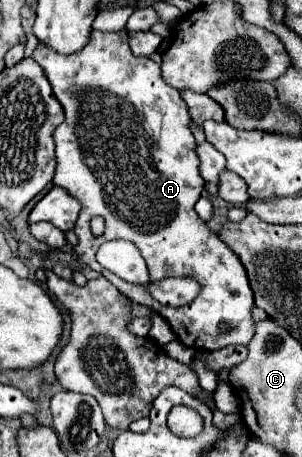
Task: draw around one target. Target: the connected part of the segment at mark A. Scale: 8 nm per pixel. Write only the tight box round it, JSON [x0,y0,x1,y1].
[33,30,255,352]

